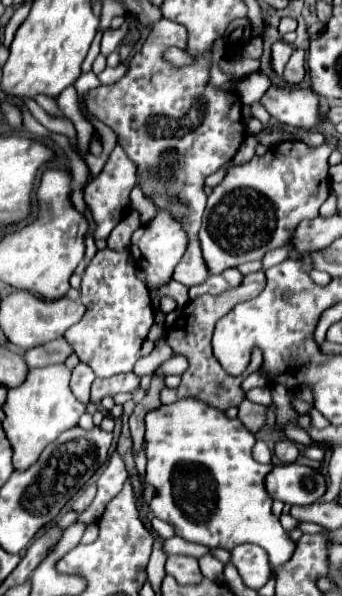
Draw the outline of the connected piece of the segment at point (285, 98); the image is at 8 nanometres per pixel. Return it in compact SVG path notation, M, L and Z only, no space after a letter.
M268 88L268 92L260 98L264 108L280 124L288 124L292 128L314 128L324 120L318 108L318 96L306 88Z

